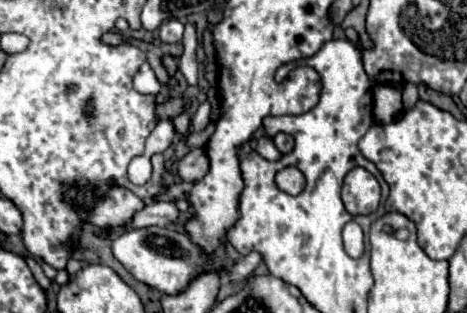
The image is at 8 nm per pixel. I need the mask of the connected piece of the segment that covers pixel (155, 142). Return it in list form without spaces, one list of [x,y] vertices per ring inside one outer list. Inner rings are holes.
[[[158,121],[158,125],[154,127],[154,131],[150,133],[150,137],[146,139],[146,157],[152,157],[154,153],[164,153],[174,137],[174,125],[172,121]]]

